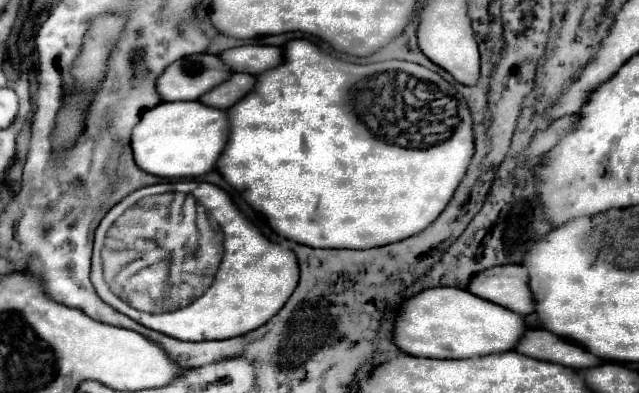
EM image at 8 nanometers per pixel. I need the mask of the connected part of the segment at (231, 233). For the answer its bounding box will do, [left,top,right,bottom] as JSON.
[92,181,300,341]

